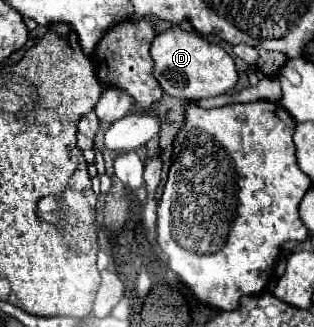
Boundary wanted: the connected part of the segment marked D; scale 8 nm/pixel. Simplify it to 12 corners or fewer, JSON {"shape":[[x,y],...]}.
{"shape":[[194,31],[152,39],[152,75],[182,101],[228,93],[234,59]]}

